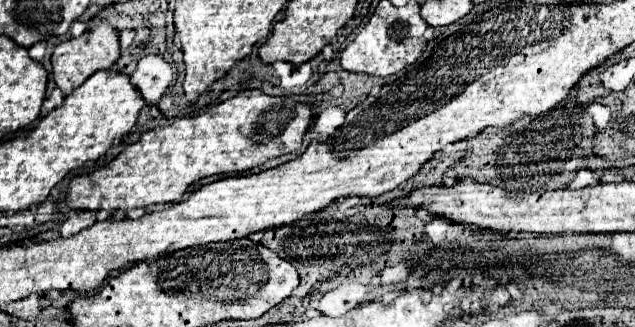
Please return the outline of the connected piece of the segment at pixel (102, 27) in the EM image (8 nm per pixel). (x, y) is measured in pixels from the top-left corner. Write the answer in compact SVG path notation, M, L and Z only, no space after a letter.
M98 24L92 30L86 30L82 36L70 38L54 48L54 54L52 54L54 82L68 96L94 72L110 70L118 58L120 58L120 42L118 42L116 28L112 28L110 24Z

